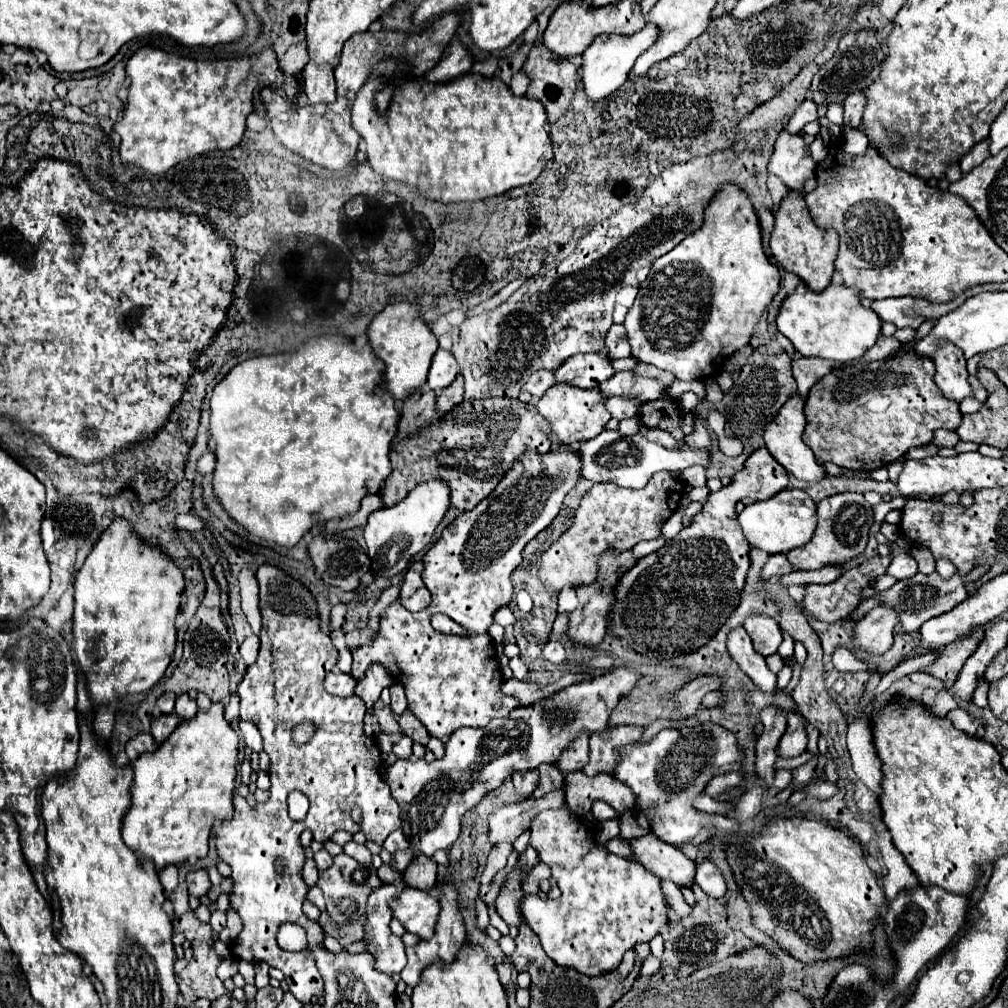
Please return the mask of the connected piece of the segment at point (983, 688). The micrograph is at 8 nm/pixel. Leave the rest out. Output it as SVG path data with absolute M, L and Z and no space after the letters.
M983 679L983 683L979 683L979 687L975 689L975 693L973 693L973 703L977 705L977 707L987 707L987 681Z

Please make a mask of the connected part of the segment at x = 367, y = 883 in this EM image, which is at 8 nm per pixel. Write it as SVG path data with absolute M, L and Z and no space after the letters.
M341 853L337 857L333 857L333 865L325 871L319 871L319 881L317 887L323 891L325 901L327 901L327 913L329 917L339 923L355 923L365 915L367 909L367 897L369 893L379 887L377 885L377 873L373 867L363 867L359 865L355 859L351 859L349 855Z

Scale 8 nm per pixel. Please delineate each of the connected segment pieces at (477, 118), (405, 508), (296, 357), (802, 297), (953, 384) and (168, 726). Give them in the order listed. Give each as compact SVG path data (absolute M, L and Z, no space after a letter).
M389 61L375 65L351 111L351 125L355 125L355 131L367 143L367 161L383 179L407 183L415 187L419 195L437 203L473 203L503 195L515 187L531 185L553 157L543 105L527 97L511 95L509 87L499 77L487 79L479 73L467 73L449 83L429 83L425 79L401 77L401 83L395 83L393 99L387 109L389 113L379 117L373 95L383 81L393 79L393 73L399 71Z
M427 481L421 487L409 491L403 501L395 507L379 509L369 515L369 523L365 525L365 541L367 555L371 559L369 571L377 577L395 577L409 565L409 559L417 555L417 551L425 549L431 543L431 537L441 523L443 515L449 509L449 489L443 481Z
M341 335L315 337L315 339L309 339L307 343L303 343L295 351L253 357L253 359L239 363L237 367L233 367L225 375L225 379L213 389L211 427L209 427L209 439L215 441L213 453L217 459L217 465L213 471L213 491L219 499L219 503L223 505L223 509L227 511L227 515L235 523L239 523L245 531L249 531L251 535L289 549L289 547L295 547L303 539L303 535L307 531L311 531L313 527L317 527L319 523L353 515L359 509L361 499L365 495L379 493L383 481L391 473L389 445L391 445L391 439L393 439L393 435L397 431L397 423L399 423L399 413L395 411L395 401L391 399L391 395L381 395L381 397L375 395L375 387L381 383L381 373L383 373L383 363L373 355L373 349L369 345L355 347L355 343L351 339L341 337Z
M799 283L797 291L787 297L779 309L777 329L803 357L821 357L835 363L849 363L863 357L863 353L877 343L881 319L875 311L861 303L857 289L829 285L823 293L813 293L805 283Z
M943 343L935 355L935 383L941 389L941 393L951 399L961 403L967 397L973 397L973 387L969 383L969 373L965 367L965 357L959 347L953 343Z
M173 713L171 715L161 715L161 717L153 719L153 723L151 723L151 735L155 737L157 743L163 743L179 727L179 723L181 721Z

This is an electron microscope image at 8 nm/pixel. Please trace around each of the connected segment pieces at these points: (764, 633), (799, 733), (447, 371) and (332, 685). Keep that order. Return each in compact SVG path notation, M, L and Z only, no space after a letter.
M749 617L743 625L749 633L749 637L753 639L753 647L757 653L761 655L771 655L777 651L777 647L781 645L783 641L783 635L781 635L781 629L777 625L775 619L771 617Z
M789 711L787 713L787 731L783 733L779 747L777 747L777 755L783 759L791 759L791 757L799 757L801 753L807 751L807 733L803 729L803 719Z
M437 351L433 355L433 363L429 369L429 377L427 377L427 385L433 391L443 391L445 387L449 387L449 383L455 381L455 377L459 375L459 363L457 359L447 353L447 351Z
M329 672L325 676L325 689L331 693L331 695L337 695L337 697L349 697L355 693L355 679L350 675L342 672Z

